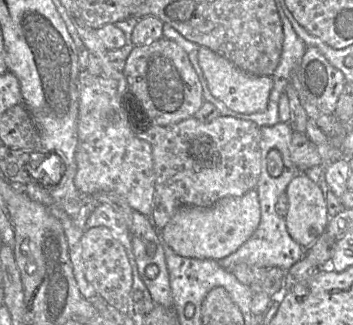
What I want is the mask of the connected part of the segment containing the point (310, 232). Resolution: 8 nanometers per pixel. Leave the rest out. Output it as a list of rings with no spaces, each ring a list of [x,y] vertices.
[[[297,173],[285,192],[288,197],[288,212],[284,217],[287,231],[306,250],[326,231],[329,216],[325,196],[305,173]]]

